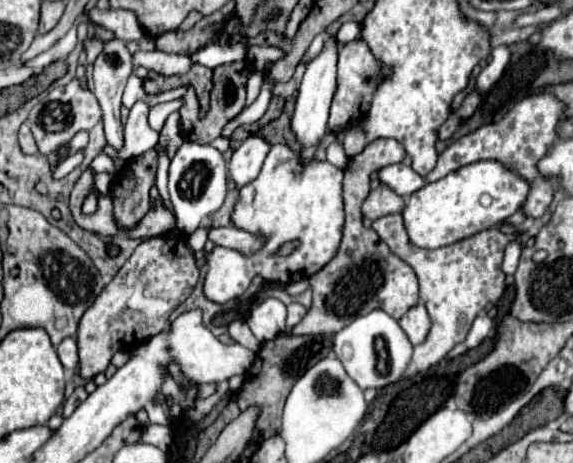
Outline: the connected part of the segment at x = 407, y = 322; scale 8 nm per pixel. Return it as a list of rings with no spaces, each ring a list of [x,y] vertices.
[[[418,302],[416,306],[412,306],[402,318],[400,318],[400,326],[406,332],[406,336],[410,338],[410,342],[416,346],[420,342],[426,340],[428,332],[430,332],[430,318],[428,312],[424,308],[422,302]]]

